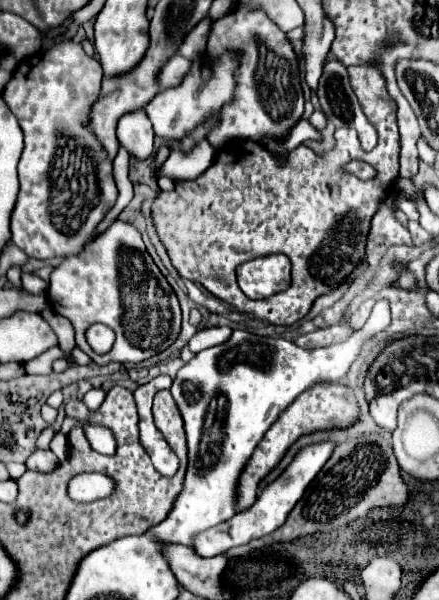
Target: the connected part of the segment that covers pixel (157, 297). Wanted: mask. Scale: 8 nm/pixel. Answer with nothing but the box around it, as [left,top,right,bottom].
[49,218,181,366]

